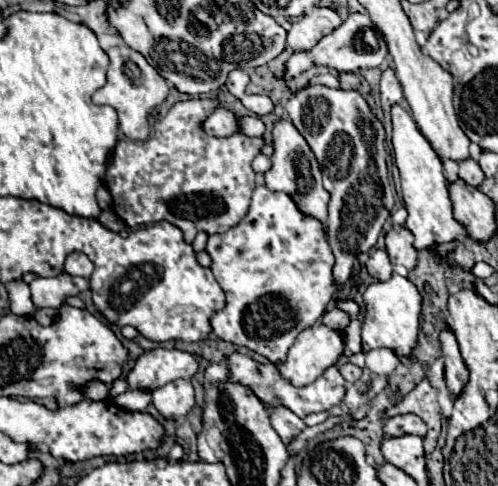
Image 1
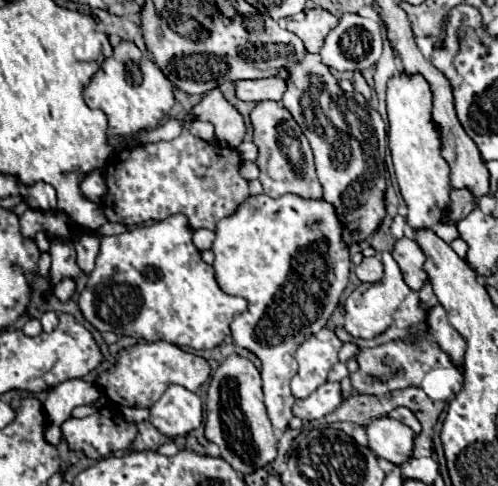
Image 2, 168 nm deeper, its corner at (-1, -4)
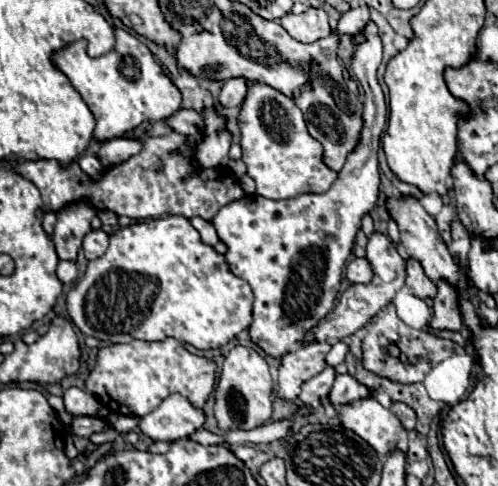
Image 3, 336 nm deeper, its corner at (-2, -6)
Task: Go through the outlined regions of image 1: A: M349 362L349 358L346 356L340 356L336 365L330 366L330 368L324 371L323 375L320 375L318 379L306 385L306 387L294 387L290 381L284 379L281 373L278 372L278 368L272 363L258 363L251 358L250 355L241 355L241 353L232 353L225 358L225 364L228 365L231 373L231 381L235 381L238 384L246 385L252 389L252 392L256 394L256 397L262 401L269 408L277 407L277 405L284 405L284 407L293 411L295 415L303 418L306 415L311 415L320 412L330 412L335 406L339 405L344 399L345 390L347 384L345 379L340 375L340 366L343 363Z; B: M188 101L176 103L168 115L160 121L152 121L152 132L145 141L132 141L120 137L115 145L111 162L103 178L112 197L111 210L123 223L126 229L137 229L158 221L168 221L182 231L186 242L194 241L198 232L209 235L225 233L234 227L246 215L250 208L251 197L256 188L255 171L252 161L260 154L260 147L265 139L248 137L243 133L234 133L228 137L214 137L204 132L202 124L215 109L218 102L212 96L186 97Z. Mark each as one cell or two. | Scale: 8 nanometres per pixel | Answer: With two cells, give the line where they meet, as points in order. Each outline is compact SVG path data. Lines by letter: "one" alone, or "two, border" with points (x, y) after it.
A: one
B: one

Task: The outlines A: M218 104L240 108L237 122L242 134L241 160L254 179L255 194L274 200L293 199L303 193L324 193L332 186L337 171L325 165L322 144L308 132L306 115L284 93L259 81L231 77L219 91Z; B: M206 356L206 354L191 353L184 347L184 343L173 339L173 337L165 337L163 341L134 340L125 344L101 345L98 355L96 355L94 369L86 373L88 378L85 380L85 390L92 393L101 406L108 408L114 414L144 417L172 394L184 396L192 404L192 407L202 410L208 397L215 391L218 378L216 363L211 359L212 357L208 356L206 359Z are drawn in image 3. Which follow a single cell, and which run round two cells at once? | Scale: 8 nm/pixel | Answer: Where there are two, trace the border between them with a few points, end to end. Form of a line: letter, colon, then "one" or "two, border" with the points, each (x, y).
A: two, border (247, 80), (247, 89), (239, 106)
B: one

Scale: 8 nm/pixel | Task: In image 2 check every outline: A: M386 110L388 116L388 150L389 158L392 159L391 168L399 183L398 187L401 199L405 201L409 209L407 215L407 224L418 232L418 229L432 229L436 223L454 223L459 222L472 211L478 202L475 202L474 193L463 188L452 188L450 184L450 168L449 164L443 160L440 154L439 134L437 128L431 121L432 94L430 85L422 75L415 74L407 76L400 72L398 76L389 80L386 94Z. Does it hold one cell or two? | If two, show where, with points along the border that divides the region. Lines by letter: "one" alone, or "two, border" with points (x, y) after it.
A: two, border (452, 188), (449, 191), (451, 204), (444, 221)

